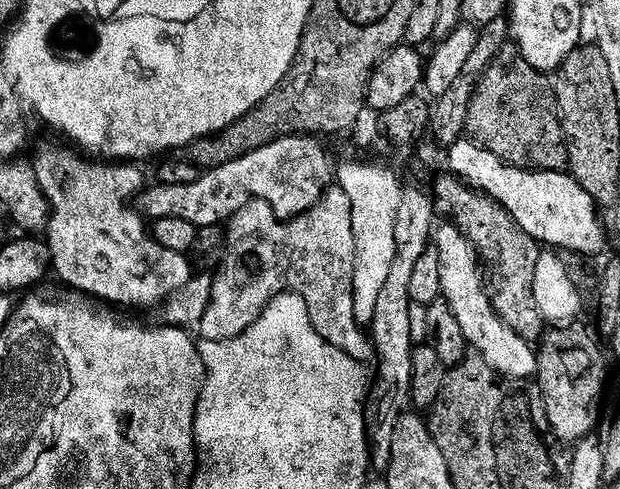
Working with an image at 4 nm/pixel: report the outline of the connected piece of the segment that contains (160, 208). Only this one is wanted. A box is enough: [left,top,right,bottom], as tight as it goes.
[134,135,334,229]

